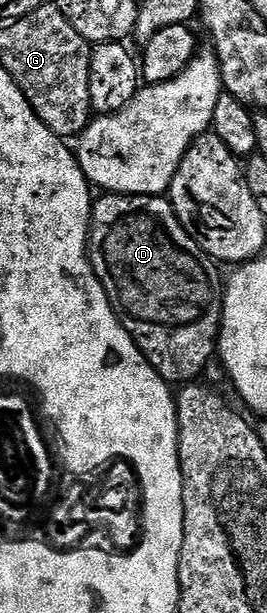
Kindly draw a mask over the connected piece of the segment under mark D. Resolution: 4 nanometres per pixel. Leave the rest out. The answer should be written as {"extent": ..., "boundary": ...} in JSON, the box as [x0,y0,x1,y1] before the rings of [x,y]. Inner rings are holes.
{"extent":[89,192,223,383],"boundary":[[[104,192],[103,198],[96,200],[91,206],[91,236],[89,238],[89,256],[91,265],[95,269],[95,274],[99,276],[99,281],[105,287],[107,297],[111,300],[111,305],[115,309],[115,314],[119,317],[119,322],[126,327],[129,335],[137,343],[137,347],[147,357],[147,362],[152,365],[157,372],[162,375],[169,383],[195,383],[207,369],[211,357],[216,356],[219,343],[219,324],[223,318],[223,298],[220,286],[215,286],[211,282],[211,277],[207,274],[207,269],[190,253],[187,249],[179,246],[178,237],[188,236],[187,228],[179,222],[179,216],[175,214],[175,208],[171,206],[170,200],[166,196],[157,197],[131,197],[128,193],[109,193]]]}

